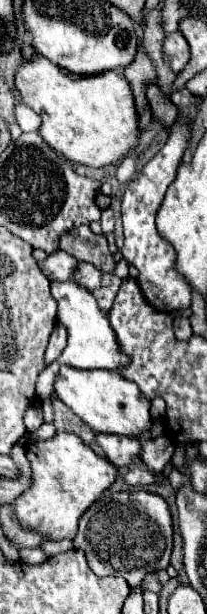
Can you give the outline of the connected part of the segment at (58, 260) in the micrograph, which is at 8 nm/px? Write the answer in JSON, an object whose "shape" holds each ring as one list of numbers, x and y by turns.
{"shape":[[58,251,46,257,46,261,40,263,40,269,50,281,70,281,74,277,74,269,78,269,78,259,66,251]]}

